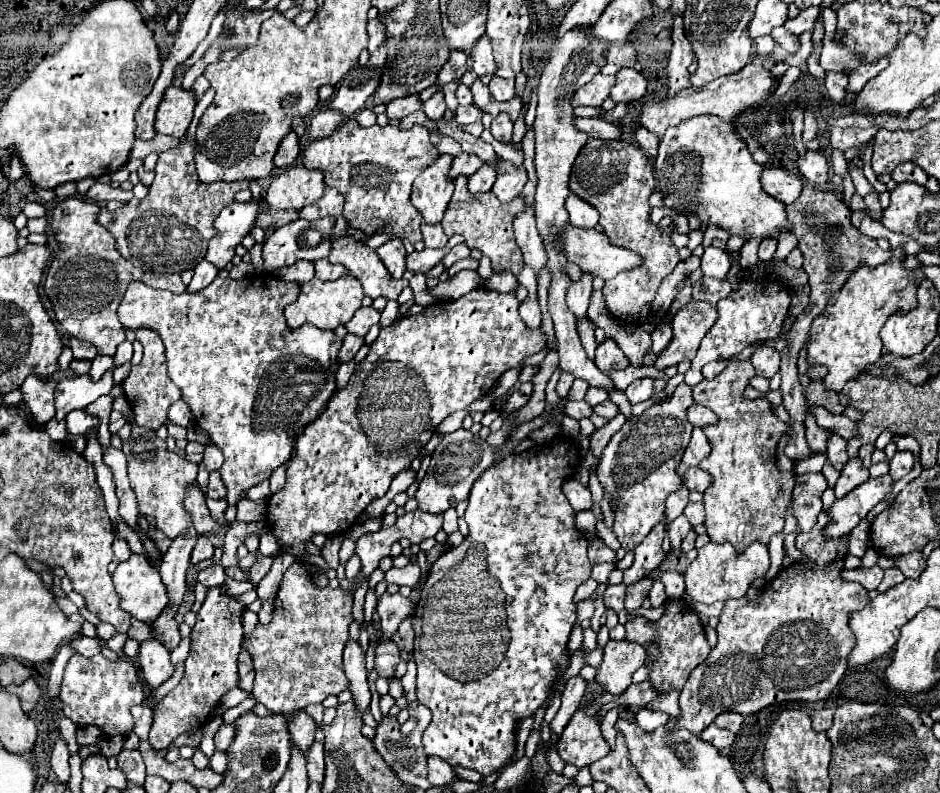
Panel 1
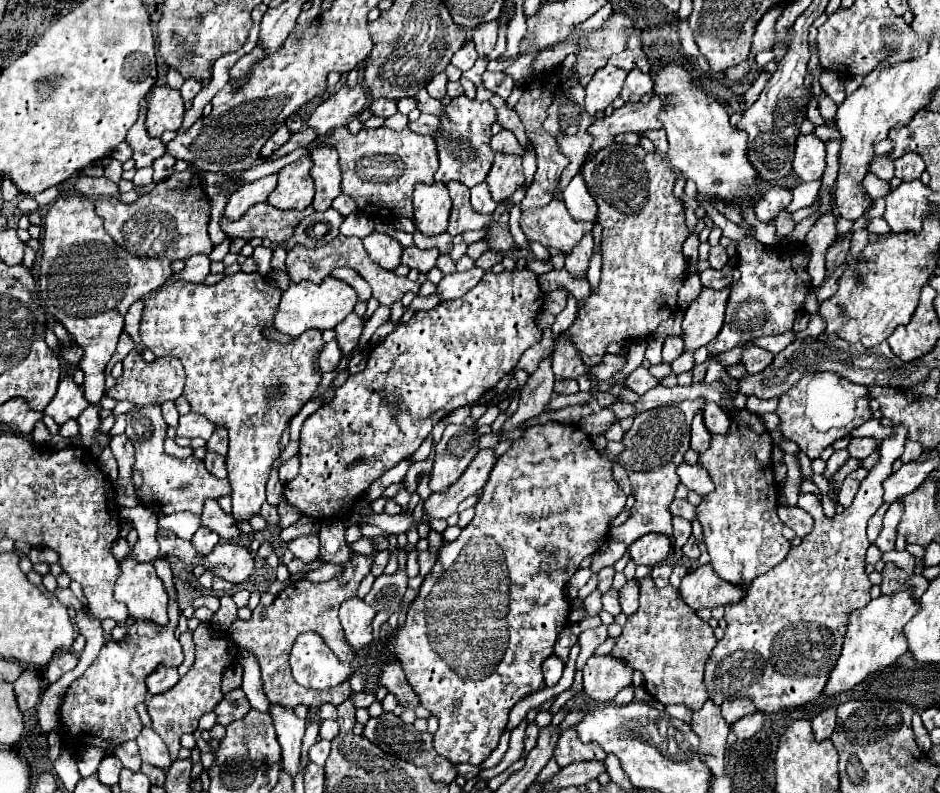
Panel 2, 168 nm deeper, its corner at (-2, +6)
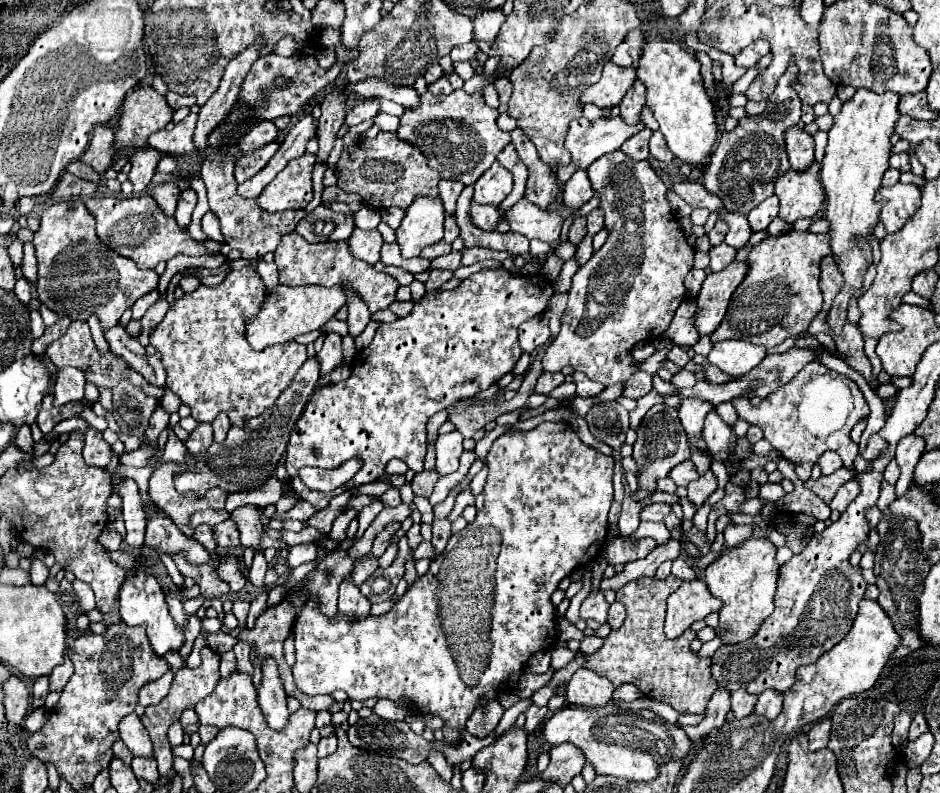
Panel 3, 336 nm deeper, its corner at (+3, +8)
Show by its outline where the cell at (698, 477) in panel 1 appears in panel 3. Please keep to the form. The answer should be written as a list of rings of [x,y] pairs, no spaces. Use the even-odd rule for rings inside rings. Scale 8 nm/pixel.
[[[686,460],[686,462],[678,464],[676,468],[672,468],[668,476],[676,482],[676,486],[688,486],[692,480],[698,480],[696,466],[694,466],[694,462],[690,462],[690,460]]]

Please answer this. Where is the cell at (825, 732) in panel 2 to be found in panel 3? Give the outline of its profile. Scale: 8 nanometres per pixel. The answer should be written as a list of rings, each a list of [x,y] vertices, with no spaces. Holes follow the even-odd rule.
[[[824,718],[824,720],[816,722],[812,726],[812,730],[808,732],[808,738],[810,738],[810,752],[826,748],[826,744],[830,740],[830,718]]]

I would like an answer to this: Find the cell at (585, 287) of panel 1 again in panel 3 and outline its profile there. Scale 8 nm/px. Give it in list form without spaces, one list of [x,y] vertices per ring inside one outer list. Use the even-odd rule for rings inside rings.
[[[578,216],[574,218],[572,226],[570,226],[570,232],[568,232],[568,238],[574,242],[574,244],[580,244],[580,240],[586,236],[586,216]]]

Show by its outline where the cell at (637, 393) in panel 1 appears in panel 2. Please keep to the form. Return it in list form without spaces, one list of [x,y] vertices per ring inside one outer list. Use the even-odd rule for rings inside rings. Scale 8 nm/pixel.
[[[639,366],[639,368],[637,368],[635,372],[631,372],[629,378],[627,378],[627,386],[629,386],[633,392],[637,392],[637,394],[645,394],[647,390],[651,390],[651,388],[657,386],[657,384],[659,384],[659,380],[657,380],[655,376],[651,376],[649,370],[643,368],[643,366]]]

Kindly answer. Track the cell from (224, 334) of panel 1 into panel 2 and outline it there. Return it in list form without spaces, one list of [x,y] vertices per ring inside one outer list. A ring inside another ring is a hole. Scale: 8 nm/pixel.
[[[237,272],[233,276],[225,276],[213,286],[177,280],[163,290],[153,290],[141,298],[145,304],[139,324],[141,342],[155,356],[175,356],[181,360],[187,376],[183,396],[191,404],[191,410],[205,416],[215,426],[225,426],[229,432],[227,470],[235,520],[249,520],[259,512],[261,504],[265,502],[265,484],[271,466],[281,454],[279,440],[293,416],[313,398],[321,386],[323,372],[317,366],[317,358],[325,346],[321,330],[307,330],[287,344],[265,338],[265,330],[275,330],[273,318],[277,314],[279,300],[281,290],[257,272]]]

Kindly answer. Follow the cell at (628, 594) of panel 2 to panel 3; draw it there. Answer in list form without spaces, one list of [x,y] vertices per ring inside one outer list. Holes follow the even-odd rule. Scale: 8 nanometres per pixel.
[[[614,602],[614,604],[610,606],[610,610],[608,610],[608,620],[606,620],[606,624],[608,624],[612,630],[616,630],[616,628],[622,626],[624,618],[626,618],[624,606],[622,606],[620,602]]]

